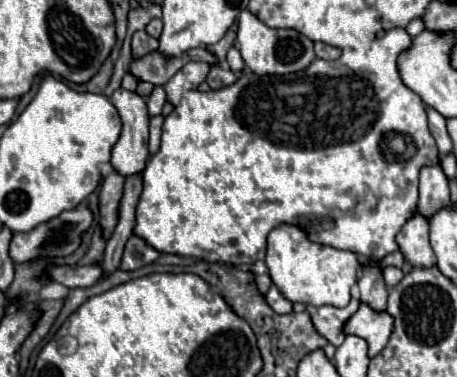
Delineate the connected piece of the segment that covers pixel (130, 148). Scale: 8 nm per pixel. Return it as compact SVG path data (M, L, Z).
M118 88L110 102L120 114L122 132L112 148L112 166L114 170L128 178L132 174L140 174L146 168L150 158L148 154L148 108L146 102L130 90Z

